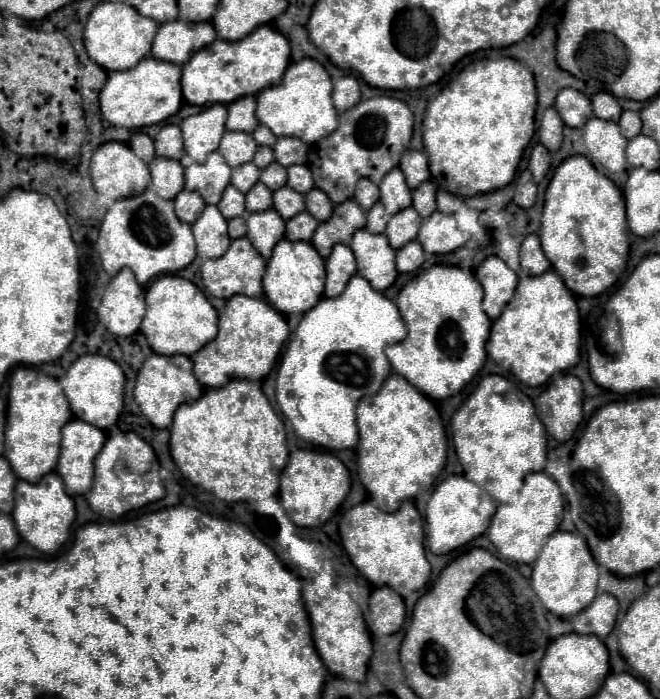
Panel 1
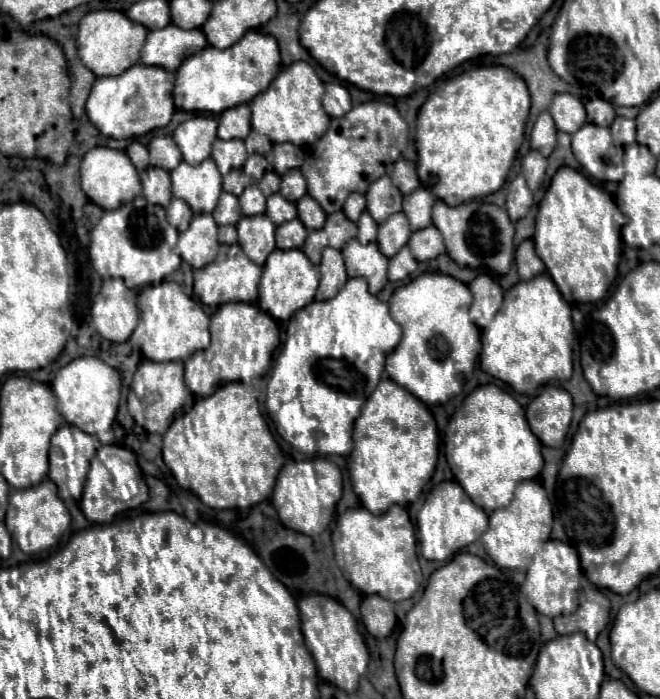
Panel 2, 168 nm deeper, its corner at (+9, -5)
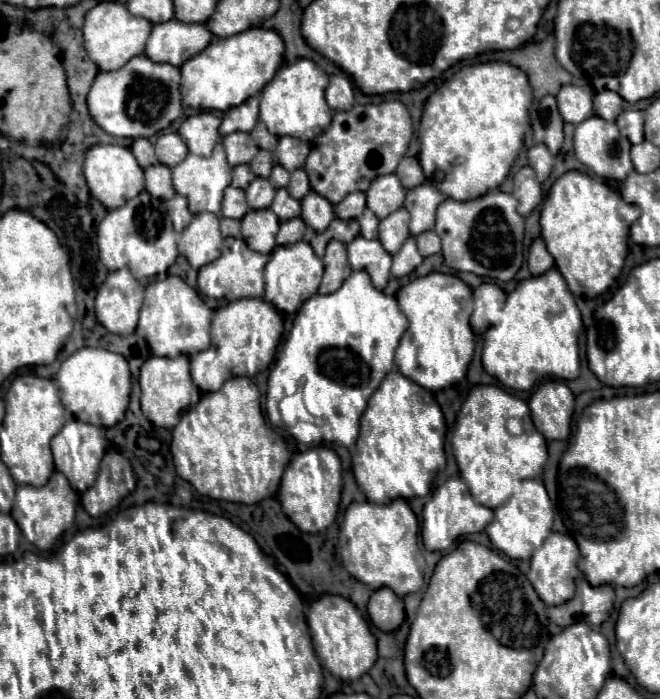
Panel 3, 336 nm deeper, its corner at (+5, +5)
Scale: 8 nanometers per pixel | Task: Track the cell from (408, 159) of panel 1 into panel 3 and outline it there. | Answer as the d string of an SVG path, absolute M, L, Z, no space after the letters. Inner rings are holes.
M404 157L396 169L396 175L400 177L400 183L404 185L404 189L412 189L412 187L422 185L426 181L424 171L422 171L416 157Z

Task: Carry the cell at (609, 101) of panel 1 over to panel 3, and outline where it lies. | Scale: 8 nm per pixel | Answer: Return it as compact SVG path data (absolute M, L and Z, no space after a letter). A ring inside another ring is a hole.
M600 91L594 95L594 113L598 117L604 117L606 121L616 121L616 117L622 113L622 97L614 91Z

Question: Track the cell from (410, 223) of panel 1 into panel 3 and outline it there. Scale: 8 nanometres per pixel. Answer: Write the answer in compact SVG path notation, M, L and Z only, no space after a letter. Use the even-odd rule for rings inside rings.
M404 207L380 221L380 243L384 245L384 249L388 249L388 253L398 253L402 243L410 237L408 221L410 217Z

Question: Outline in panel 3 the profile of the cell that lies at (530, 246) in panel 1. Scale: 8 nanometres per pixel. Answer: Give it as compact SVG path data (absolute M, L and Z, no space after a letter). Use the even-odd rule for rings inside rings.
M534 239L534 243L530 245L530 253L528 253L528 269L532 275L540 275L548 269L554 267L552 255L548 253L546 245L542 239Z

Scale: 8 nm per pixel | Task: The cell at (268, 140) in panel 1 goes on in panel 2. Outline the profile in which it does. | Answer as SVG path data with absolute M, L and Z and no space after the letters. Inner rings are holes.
M252 131L248 135L248 139L244 139L246 143L246 151L252 155L252 153L258 153L258 155L266 155L272 151L272 141L264 135L260 135L258 131Z

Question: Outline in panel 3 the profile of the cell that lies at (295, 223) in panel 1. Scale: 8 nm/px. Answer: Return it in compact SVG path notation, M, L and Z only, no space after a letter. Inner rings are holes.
M292 219L292 221L282 221L280 223L280 231L276 237L278 245L288 245L288 243L296 243L302 241L306 231L306 225L302 219Z

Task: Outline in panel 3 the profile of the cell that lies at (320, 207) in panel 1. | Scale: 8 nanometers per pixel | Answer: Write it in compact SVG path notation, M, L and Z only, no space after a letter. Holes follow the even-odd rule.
M310 191L304 199L302 199L302 215L300 219L316 233L324 231L332 219L334 219L334 207L330 201L324 201L324 197L320 197L316 191Z

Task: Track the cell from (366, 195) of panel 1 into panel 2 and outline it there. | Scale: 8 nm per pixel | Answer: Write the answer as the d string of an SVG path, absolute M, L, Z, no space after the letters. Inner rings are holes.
M350 195L344 203L344 215L352 221L356 221L364 209L366 209L366 199L362 195Z

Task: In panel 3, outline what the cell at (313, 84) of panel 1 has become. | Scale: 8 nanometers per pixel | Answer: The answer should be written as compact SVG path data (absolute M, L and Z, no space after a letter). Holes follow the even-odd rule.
M298 59L292 65L280 67L276 77L262 89L260 121L264 121L268 131L276 137L292 135L302 141L312 141L330 125L334 115L324 99L326 85L328 75L310 59Z

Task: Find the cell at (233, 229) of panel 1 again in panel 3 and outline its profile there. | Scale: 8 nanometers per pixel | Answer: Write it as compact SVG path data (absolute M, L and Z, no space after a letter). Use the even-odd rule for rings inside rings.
M220 219L220 229L224 237L238 237L240 239L240 221L238 219Z

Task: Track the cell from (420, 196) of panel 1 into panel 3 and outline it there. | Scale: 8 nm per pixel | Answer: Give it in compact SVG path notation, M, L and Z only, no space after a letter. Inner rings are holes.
M422 183L416 189L410 189L406 193L406 203L404 207L410 213L410 233L416 237L428 229L434 229L434 215L446 197L432 185L432 183Z

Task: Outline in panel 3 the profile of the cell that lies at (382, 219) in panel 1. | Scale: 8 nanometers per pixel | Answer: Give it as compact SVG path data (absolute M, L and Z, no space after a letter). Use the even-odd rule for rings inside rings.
M370 209L364 211L364 215L360 217L358 223L360 223L362 237L378 237L378 217Z

